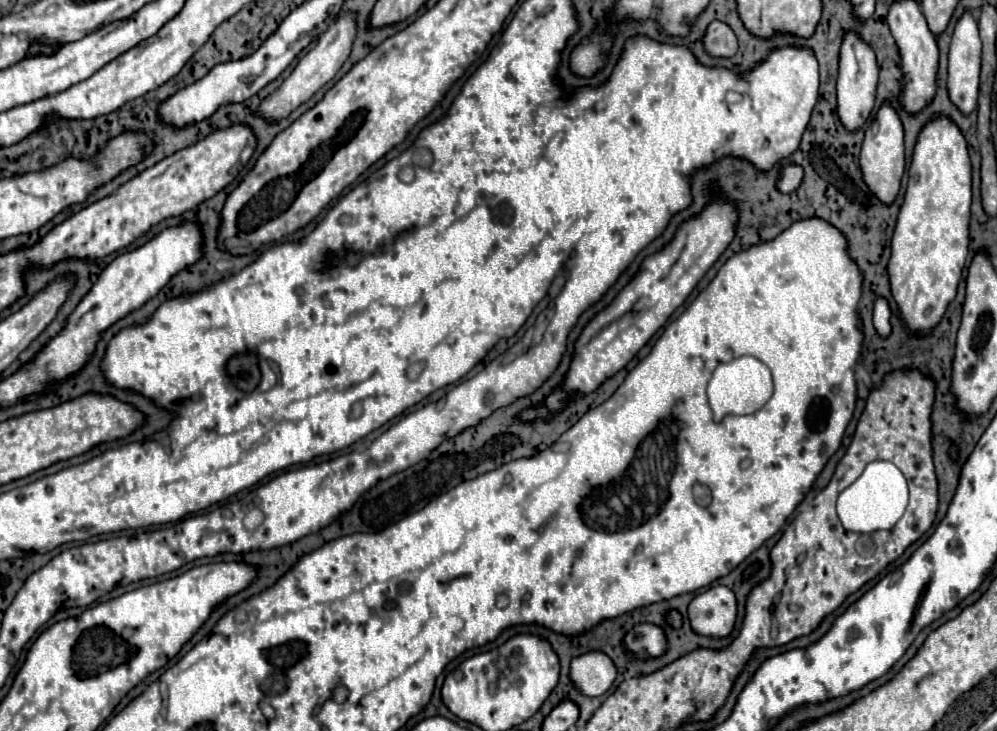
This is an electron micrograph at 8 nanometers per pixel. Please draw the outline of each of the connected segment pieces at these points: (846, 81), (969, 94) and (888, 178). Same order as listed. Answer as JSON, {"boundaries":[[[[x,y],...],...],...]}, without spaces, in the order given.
{"boundaries":[[[[847,34],[841,46],[837,78],[837,112],[847,132],[857,132],[871,116],[871,110],[875,106],[875,88],[877,88],[877,62],[873,50],[859,36]]],[[[967,12],[967,14],[963,14],[963,18],[955,26],[955,34],[953,34],[953,40],[951,40],[951,50],[949,50],[949,78],[947,78],[949,98],[961,110],[961,114],[971,114],[977,106],[979,70],[981,70],[979,28],[977,28],[977,22]]],[[[887,104],[881,106],[871,126],[865,130],[859,166],[863,168],[863,182],[867,184],[867,188],[871,188],[871,194],[879,196],[883,204],[893,204],[893,200],[899,194],[901,178],[905,172],[905,154],[903,154],[903,124],[897,112]]]]}

